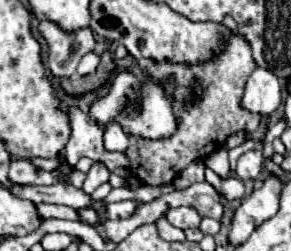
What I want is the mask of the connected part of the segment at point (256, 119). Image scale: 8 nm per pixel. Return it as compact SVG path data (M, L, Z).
M232 32L232 40L224 44L220 56L204 60L204 64L176 64L176 62L152 62L146 66L146 74L152 84L160 84L166 96L172 100L172 114L176 116L178 128L170 138L144 140L142 136L130 134L130 146L124 152L130 164L130 172L136 174L144 184L162 184L176 178L192 160L204 160L208 154L218 150L224 140L236 130L254 132L260 126L262 116L248 112L242 106L244 84L254 72L256 62L252 48L238 32Z

